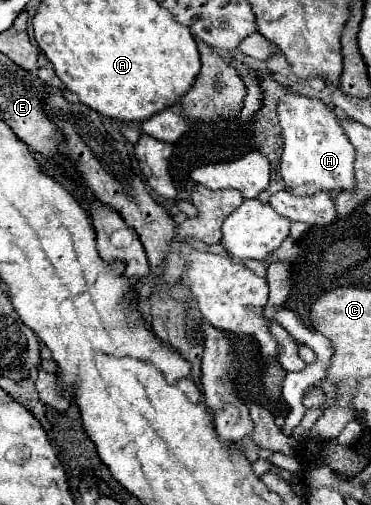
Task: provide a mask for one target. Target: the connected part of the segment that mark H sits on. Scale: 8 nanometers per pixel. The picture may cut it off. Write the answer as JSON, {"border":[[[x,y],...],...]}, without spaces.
{"border":[[[285,92],[277,104],[277,118],[283,132],[283,156],[281,156],[281,178],[295,196],[311,196],[319,190],[351,190],[355,182],[353,164],[355,148],[351,146],[337,110],[319,98]]]}

